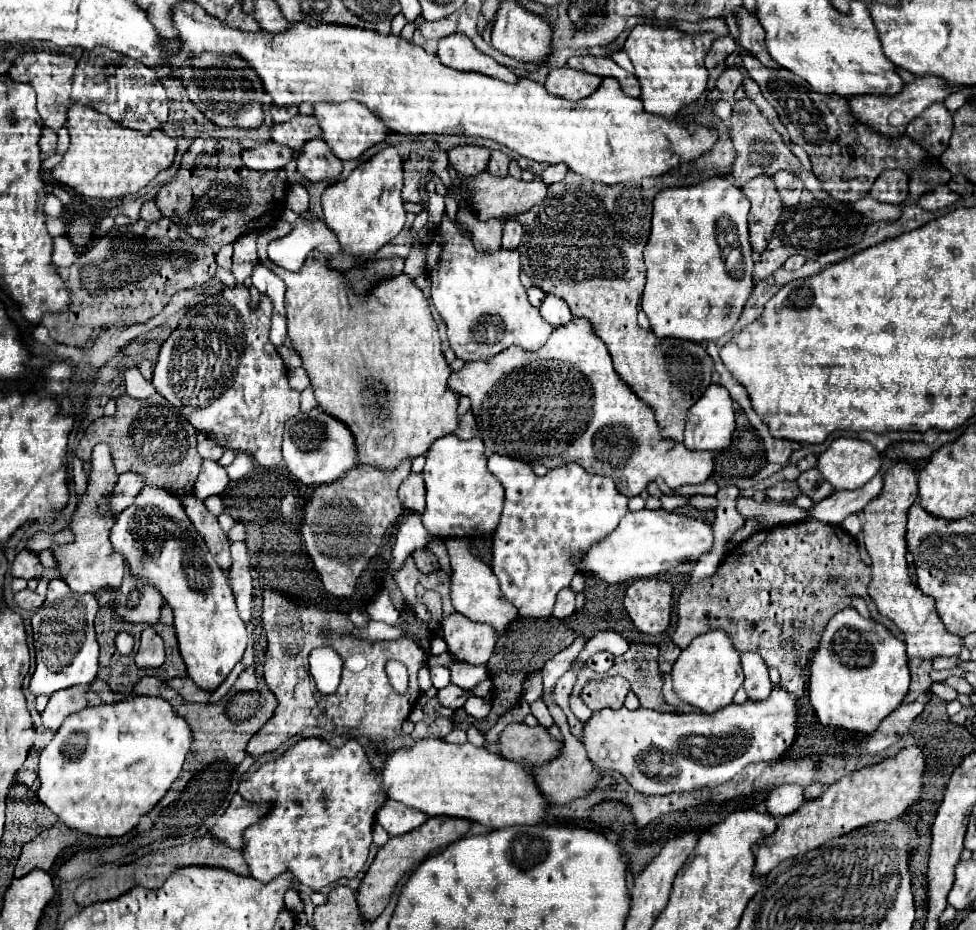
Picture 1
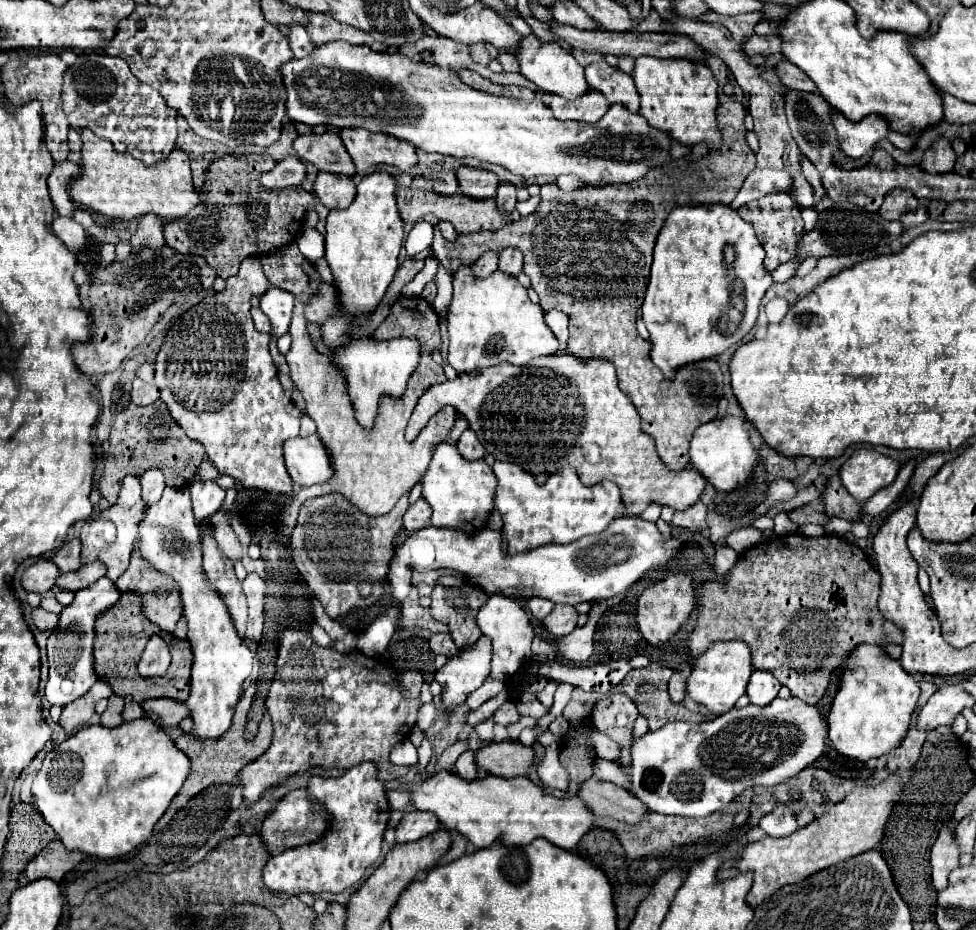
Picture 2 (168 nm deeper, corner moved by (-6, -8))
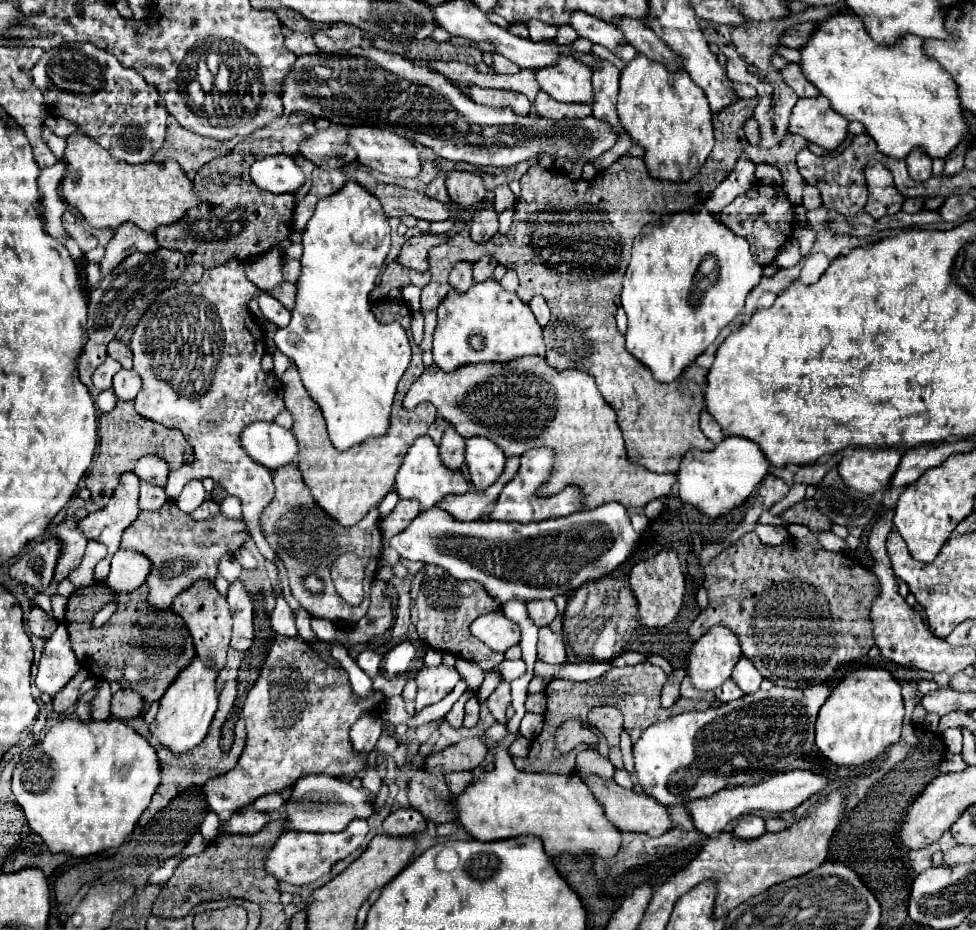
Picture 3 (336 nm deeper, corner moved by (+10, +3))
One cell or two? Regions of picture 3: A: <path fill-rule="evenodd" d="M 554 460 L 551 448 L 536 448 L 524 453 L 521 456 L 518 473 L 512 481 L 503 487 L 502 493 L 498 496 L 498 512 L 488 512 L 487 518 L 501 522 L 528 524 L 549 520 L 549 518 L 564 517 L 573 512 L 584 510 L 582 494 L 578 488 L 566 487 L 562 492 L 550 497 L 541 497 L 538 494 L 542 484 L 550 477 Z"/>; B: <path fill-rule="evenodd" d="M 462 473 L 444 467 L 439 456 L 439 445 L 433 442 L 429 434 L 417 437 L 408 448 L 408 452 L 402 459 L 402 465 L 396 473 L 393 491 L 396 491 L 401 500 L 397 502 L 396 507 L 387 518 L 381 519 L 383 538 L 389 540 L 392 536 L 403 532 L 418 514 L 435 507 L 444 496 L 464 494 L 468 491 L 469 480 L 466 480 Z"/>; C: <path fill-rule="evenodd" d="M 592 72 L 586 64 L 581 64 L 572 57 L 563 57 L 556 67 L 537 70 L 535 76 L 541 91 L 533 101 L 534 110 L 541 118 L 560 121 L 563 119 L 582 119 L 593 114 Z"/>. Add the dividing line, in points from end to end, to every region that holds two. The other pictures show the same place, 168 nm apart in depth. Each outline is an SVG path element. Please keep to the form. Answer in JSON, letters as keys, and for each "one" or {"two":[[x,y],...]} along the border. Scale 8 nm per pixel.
{"A":"one","B":{"two":[[401,499],[415,499],[423,510]]},"C":{"two":[[541,91],[545,91],[559,101],[588,103],[590,105]]}}

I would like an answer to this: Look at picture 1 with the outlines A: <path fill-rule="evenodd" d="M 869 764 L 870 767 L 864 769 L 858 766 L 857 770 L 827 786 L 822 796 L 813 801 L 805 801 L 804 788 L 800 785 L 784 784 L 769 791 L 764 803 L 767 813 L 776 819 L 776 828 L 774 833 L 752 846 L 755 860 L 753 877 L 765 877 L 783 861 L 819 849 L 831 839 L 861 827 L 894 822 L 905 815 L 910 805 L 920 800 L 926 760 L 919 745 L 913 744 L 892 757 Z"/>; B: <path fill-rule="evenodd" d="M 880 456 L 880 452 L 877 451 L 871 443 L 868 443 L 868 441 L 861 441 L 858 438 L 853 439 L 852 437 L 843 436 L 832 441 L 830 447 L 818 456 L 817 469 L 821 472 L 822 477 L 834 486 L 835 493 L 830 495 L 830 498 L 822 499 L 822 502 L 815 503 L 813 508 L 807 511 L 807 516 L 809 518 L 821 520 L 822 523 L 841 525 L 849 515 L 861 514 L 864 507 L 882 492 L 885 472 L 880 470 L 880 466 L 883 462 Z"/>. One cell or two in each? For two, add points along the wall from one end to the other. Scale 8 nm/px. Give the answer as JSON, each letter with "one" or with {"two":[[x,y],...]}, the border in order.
{"A":{"two":[[805,802],[798,810],[775,818]]},"B":{"two":[[879,469],[868,482],[857,489],[835,490]]}}

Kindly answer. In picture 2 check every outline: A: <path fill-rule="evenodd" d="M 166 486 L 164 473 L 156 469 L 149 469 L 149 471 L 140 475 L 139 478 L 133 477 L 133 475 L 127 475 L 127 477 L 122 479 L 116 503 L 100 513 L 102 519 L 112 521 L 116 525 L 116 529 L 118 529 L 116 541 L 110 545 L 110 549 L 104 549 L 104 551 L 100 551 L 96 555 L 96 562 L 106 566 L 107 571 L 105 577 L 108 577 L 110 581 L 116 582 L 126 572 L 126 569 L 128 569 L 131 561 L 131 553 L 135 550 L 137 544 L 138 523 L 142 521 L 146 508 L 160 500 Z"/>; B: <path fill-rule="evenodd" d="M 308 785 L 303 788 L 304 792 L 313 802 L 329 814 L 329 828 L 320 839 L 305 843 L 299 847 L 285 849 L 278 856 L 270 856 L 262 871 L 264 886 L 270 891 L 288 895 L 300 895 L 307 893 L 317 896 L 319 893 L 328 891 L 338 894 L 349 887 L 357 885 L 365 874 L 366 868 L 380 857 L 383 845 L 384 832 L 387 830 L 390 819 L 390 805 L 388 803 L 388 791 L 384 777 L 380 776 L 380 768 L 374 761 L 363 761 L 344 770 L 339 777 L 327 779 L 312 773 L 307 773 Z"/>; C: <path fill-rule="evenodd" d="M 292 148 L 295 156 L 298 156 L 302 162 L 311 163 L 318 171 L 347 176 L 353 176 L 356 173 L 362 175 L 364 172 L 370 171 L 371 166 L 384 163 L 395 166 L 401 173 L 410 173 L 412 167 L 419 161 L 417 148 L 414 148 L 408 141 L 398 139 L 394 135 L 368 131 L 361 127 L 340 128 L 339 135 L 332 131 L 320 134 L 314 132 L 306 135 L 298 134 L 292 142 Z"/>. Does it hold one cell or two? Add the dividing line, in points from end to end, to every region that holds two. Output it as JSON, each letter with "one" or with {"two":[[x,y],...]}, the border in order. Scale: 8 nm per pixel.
{"A":{"two":[[139,478],[140,497],[146,507]]},"B":"one","C":{"two":[[339,135],[341,143],[357,172]]}}

